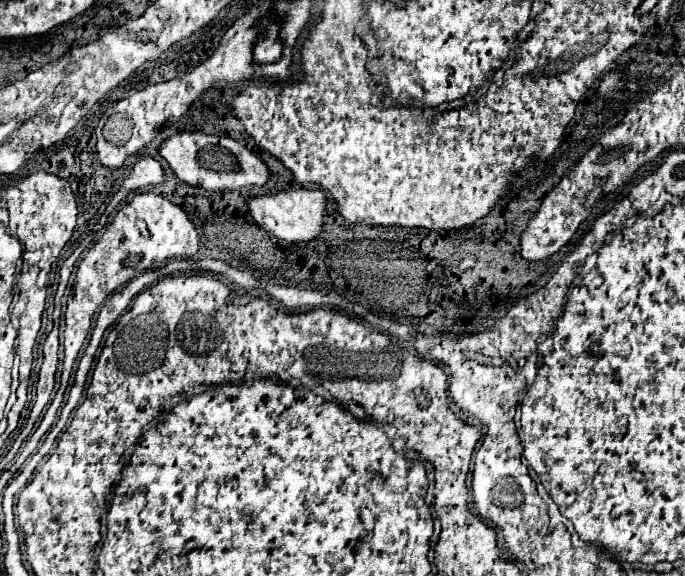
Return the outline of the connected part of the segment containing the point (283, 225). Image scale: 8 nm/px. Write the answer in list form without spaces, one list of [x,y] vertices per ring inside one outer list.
[[[283,190],[283,192],[263,192],[247,198],[247,208],[253,220],[267,232],[273,232],[277,238],[287,244],[309,242],[321,234],[323,216],[325,216],[325,194],[321,190]]]

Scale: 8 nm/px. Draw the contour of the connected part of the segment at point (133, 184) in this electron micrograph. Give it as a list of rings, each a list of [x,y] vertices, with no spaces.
[[[145,156],[145,158],[137,160],[131,174],[123,180],[123,186],[129,190],[143,190],[145,186],[157,186],[161,182],[163,182],[161,164],[155,158]]]

